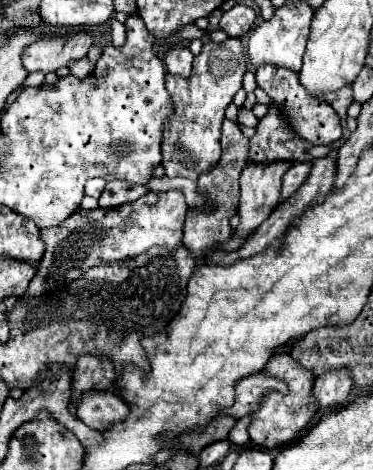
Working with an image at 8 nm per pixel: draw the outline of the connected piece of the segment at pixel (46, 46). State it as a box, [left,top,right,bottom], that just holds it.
[22,30,92,72]

